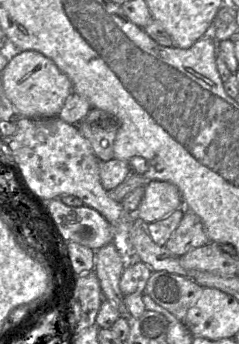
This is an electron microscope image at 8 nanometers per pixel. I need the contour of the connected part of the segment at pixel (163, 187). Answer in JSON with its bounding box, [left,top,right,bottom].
[135,181,185,224]

